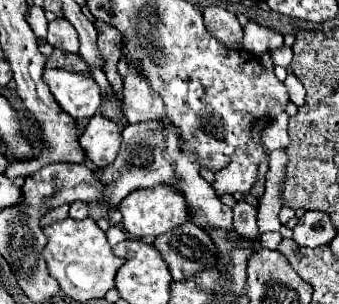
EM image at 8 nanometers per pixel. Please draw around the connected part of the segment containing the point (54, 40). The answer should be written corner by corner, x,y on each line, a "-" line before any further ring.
55,18
53,22
49,22
49,32
45,38
53,48
65,50
65,52
75,52
79,48
77,42
77,30
73,28
73,24
65,18

